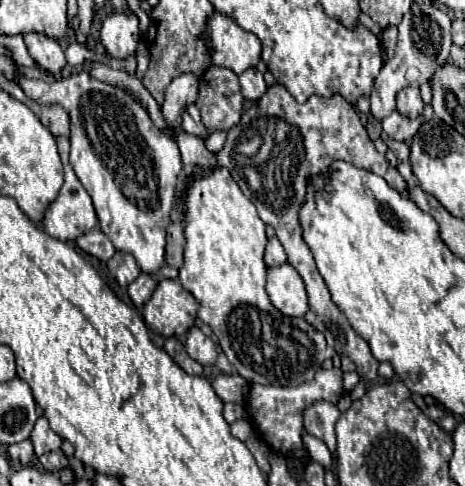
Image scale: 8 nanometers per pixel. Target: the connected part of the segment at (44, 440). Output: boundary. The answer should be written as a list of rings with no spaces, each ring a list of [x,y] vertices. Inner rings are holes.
[[[38,417],[30,439],[32,439],[32,445],[34,445],[34,453],[38,457],[44,455],[44,453],[50,453],[50,451],[58,451],[60,445],[62,445],[62,439],[50,429],[46,417]]]

